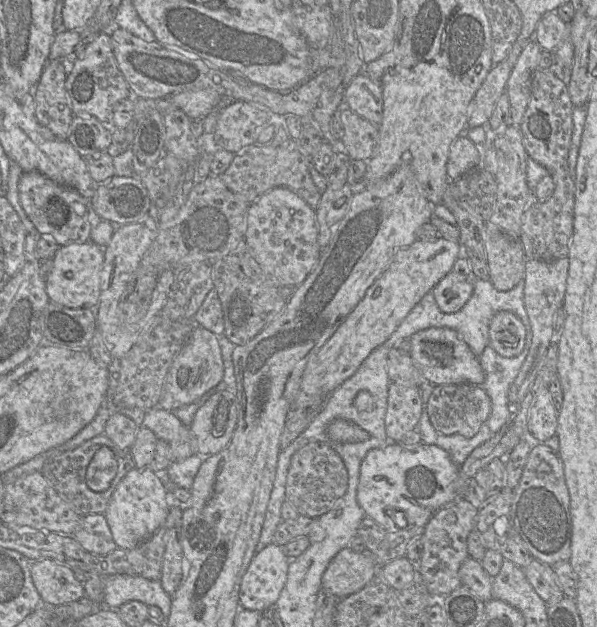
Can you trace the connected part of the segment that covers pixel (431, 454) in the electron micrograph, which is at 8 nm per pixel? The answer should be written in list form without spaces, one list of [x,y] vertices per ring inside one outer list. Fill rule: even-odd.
[[[391,441],[390,444],[386,444],[385,446],[382,446],[380,448],[371,449],[363,459],[361,466],[360,466],[360,474],[359,474],[359,482],[357,486],[357,502],[359,506],[363,509],[365,512],[365,515],[367,517],[372,518],[374,521],[376,521],[379,525],[381,525],[387,532],[398,532],[402,530],[408,530],[413,527],[425,527],[429,519],[432,517],[432,515],[441,507],[449,503],[450,501],[454,500],[454,498],[462,498],[458,497],[460,494],[463,494],[463,489],[466,485],[469,485],[469,479],[471,478],[465,478],[460,477],[460,469],[459,466],[453,463],[451,460],[449,454],[443,450],[442,448],[436,446],[436,445],[429,445],[425,443],[416,444],[416,445],[401,445],[399,443],[396,443],[394,441]],[[387,510],[400,510],[403,512],[404,517],[407,520],[406,527],[400,527],[396,524],[395,520],[387,515]]]

